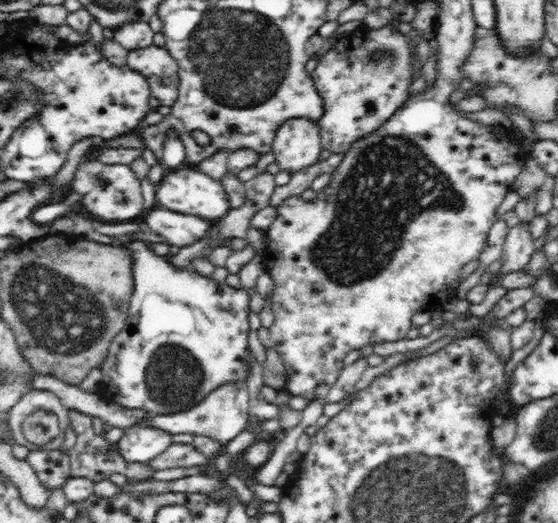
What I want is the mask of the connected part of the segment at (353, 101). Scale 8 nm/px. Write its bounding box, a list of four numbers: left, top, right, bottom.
[313,22,420,153]

